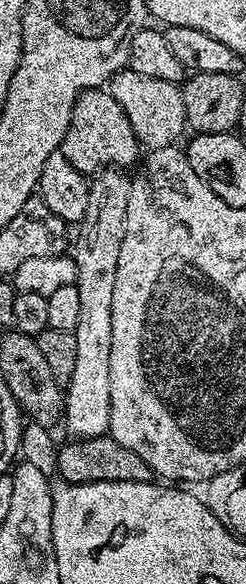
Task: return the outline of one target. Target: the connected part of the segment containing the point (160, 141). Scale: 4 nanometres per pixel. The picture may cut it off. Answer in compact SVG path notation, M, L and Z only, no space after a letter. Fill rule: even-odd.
M129 69L117 71L108 84L110 95L124 109L139 144L143 148L155 151L179 142L182 130L187 130L182 87L177 83L156 81L156 77L143 77Z

